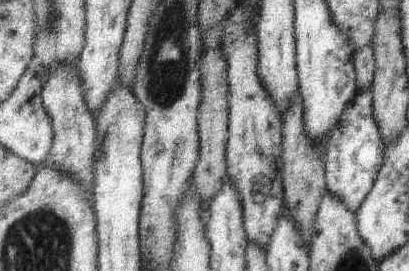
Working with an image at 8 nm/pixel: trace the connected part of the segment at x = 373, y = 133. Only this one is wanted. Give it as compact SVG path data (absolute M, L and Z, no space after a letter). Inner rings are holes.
M359 89L358 95L346 106L338 125L332 129L326 159L327 191L340 197L340 201L357 213L374 189L374 184L385 164L385 145L378 122L374 119L373 89Z

